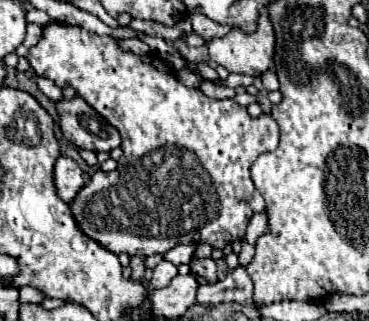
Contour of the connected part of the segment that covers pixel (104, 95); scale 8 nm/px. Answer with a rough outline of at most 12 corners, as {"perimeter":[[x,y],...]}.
{"perimeter":[[55,21],[29,49],[121,133],[71,203],[115,255],[245,239],[271,115]]}

